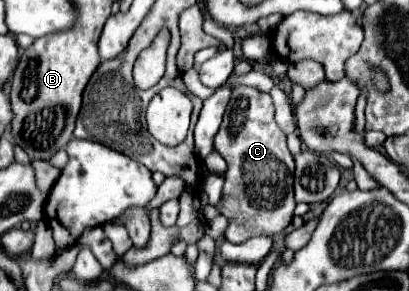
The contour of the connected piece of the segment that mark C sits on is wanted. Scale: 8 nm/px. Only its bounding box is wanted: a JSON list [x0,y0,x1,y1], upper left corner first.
[215,87,295,243]

